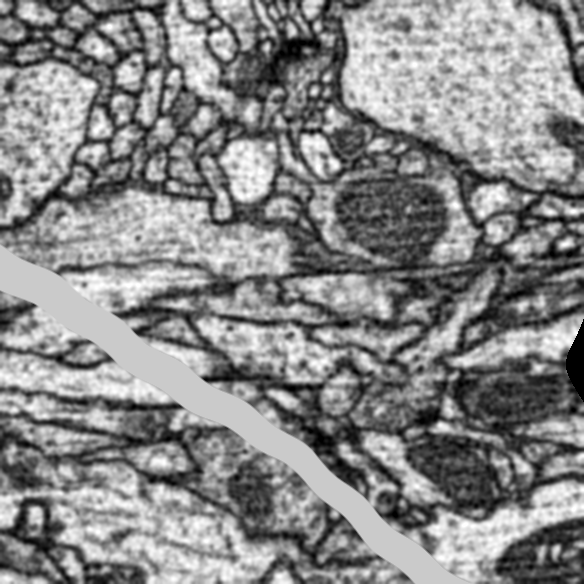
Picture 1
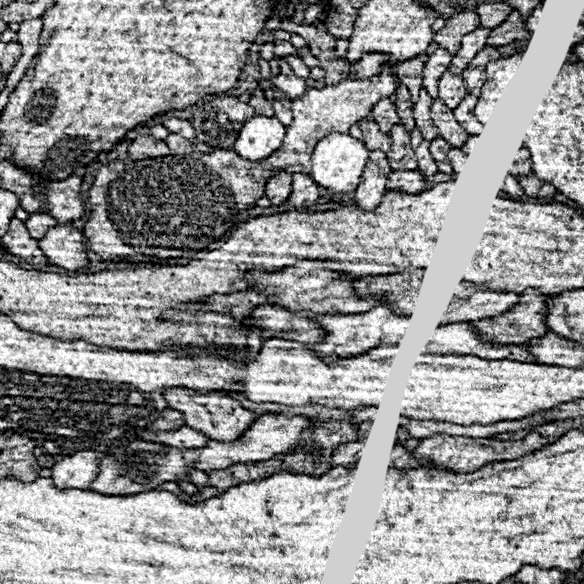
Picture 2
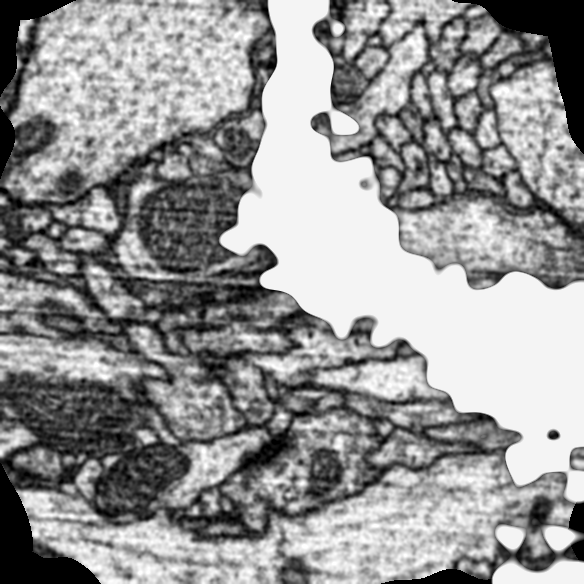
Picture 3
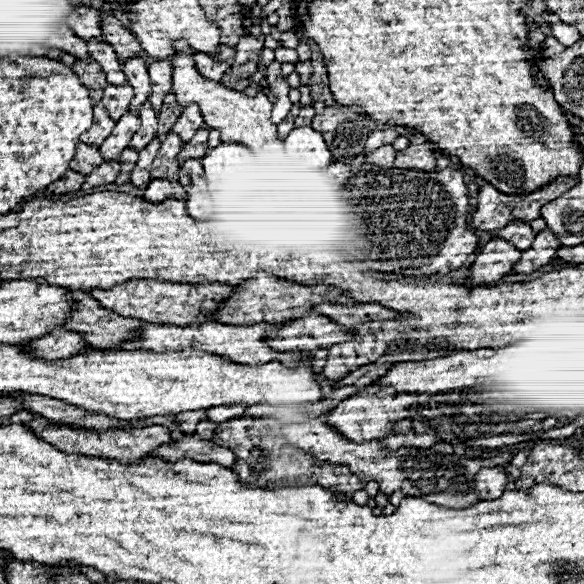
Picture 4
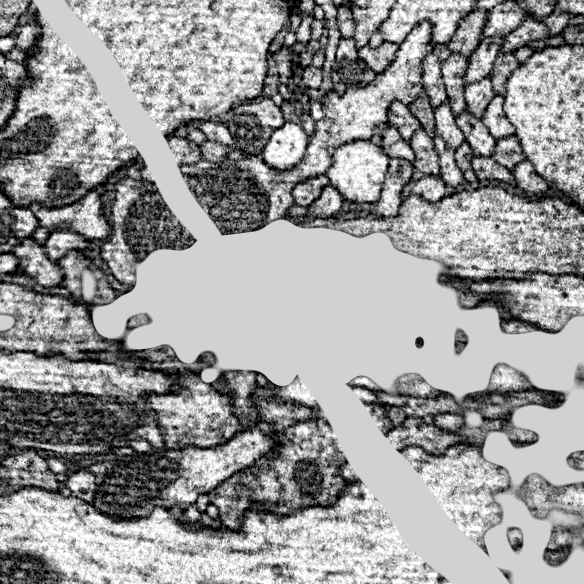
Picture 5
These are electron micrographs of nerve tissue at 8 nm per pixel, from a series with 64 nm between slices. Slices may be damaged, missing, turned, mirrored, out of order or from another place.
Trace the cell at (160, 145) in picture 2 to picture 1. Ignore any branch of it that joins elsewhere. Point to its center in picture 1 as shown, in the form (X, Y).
(413, 163)

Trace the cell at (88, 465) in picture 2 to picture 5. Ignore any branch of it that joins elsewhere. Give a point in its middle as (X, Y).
(82, 484)

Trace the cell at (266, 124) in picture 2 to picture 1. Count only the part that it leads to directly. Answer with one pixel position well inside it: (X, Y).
(315, 150)

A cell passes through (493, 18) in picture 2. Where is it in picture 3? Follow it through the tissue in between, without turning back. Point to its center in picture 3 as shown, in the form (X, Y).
(481, 34)

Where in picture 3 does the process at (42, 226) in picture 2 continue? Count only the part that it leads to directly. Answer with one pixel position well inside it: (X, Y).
(92, 243)

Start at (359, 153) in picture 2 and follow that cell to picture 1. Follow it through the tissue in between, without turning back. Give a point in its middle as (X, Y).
(248, 162)

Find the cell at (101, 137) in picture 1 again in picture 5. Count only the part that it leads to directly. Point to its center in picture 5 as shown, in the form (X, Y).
(495, 120)

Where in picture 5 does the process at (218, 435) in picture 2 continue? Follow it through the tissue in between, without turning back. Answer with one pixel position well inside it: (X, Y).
(193, 414)

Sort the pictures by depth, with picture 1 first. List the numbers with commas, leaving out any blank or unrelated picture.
1, 3, 5, 4, 2

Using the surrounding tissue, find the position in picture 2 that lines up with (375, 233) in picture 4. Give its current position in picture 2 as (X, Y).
(189, 226)

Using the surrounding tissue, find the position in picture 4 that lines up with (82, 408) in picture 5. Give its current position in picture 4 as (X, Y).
(486, 397)

